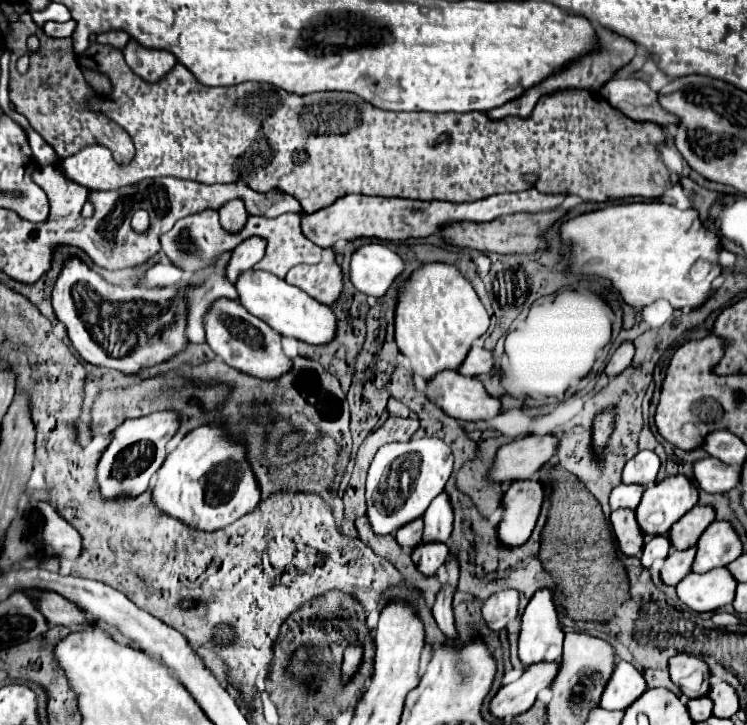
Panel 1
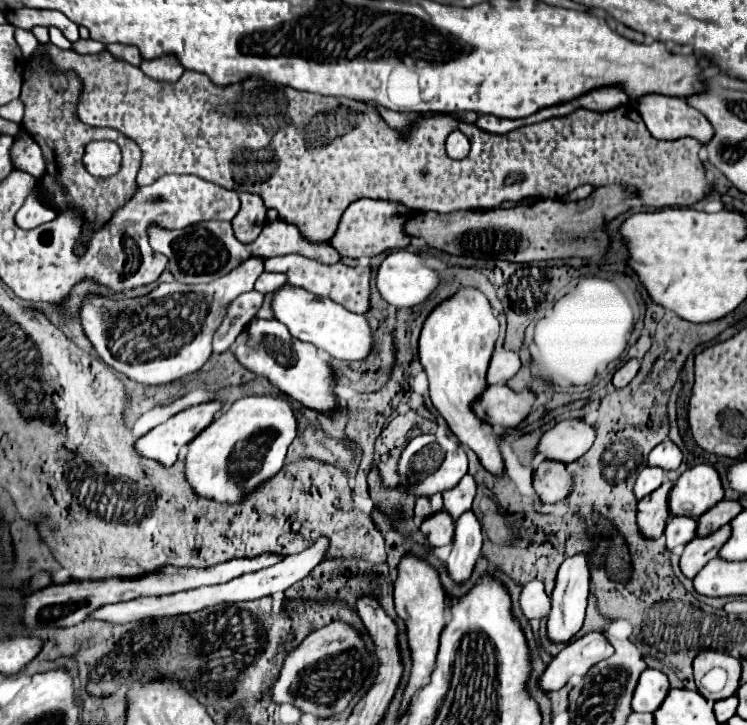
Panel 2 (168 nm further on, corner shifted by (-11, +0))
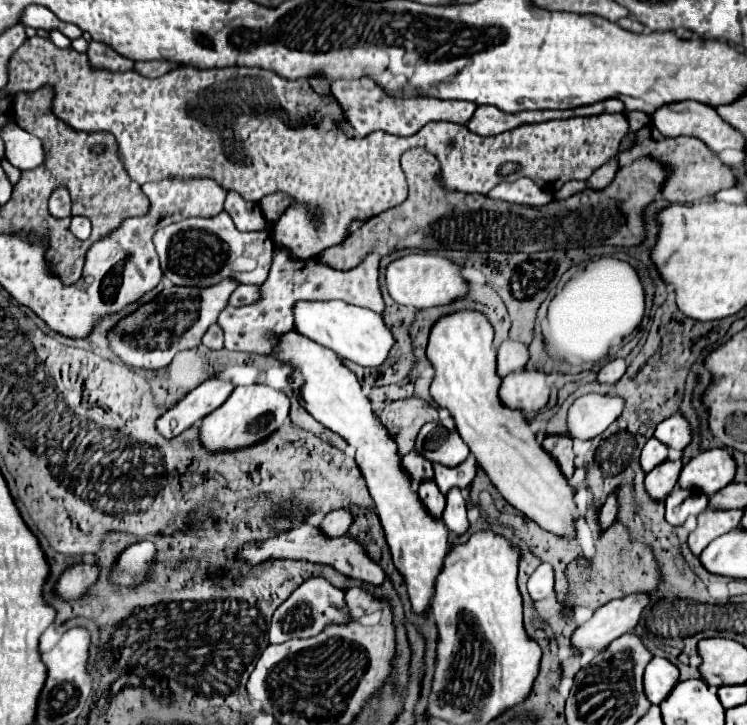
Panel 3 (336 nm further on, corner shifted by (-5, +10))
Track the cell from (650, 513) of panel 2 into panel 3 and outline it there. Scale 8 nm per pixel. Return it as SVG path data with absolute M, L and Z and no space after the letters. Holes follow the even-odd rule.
M666 459L646 475L646 491L654 499L664 499L676 487L680 471L682 471L682 459L676 461Z

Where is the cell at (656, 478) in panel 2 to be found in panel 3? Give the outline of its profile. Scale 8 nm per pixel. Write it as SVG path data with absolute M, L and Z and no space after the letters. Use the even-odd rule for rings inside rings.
M652 437L644 449L642 449L642 455L640 455L640 465L642 469L648 473L652 471L656 465L664 463L668 459L668 447L662 445L662 441L658 441L656 437Z

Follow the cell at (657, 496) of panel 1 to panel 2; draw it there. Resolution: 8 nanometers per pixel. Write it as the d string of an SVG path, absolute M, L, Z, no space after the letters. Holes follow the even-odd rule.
M696 465L686 469L668 497L670 515L700 517L718 501L722 501L724 489L720 477L710 465Z

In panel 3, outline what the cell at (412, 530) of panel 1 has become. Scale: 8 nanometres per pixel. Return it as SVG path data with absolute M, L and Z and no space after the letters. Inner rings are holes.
M408 453L404 459L404 467L406 467L406 471L410 473L410 477L414 479L412 483L414 485L420 485L424 479L432 479L432 475L434 475L434 471L432 471L432 463L430 461L426 461L420 453Z

